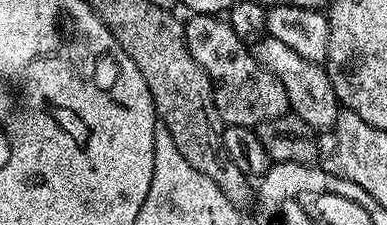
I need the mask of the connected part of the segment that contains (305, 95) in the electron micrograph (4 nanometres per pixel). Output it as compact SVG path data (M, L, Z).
M267 34L261 39L253 40L249 49L256 61L264 69L271 71L280 81L280 85L284 85L284 93L288 93L290 111L298 115L300 121L308 121L308 125L319 133L325 132L325 127L333 128L337 124L340 104L323 64L300 57L300 53L295 53L289 45L284 45L284 41L276 41L276 37Z

